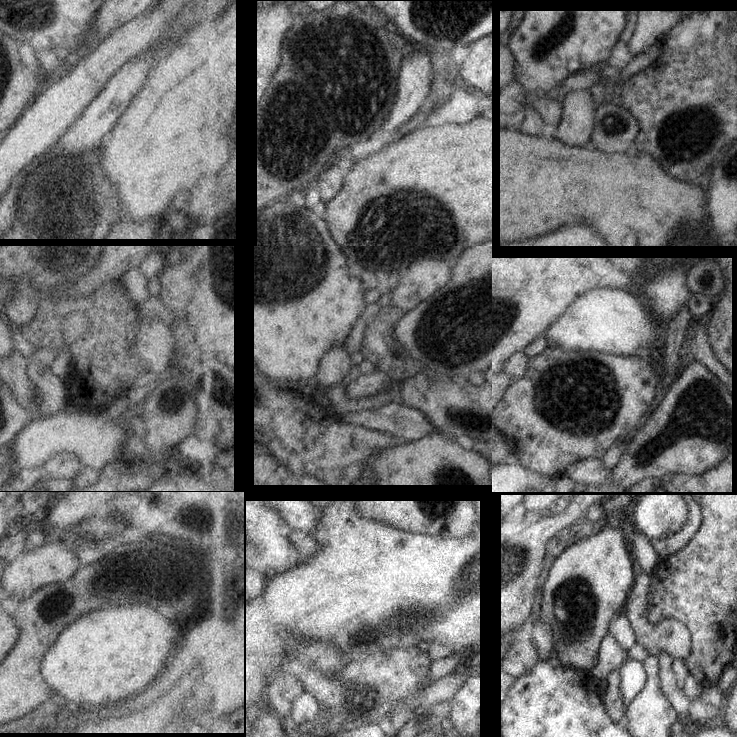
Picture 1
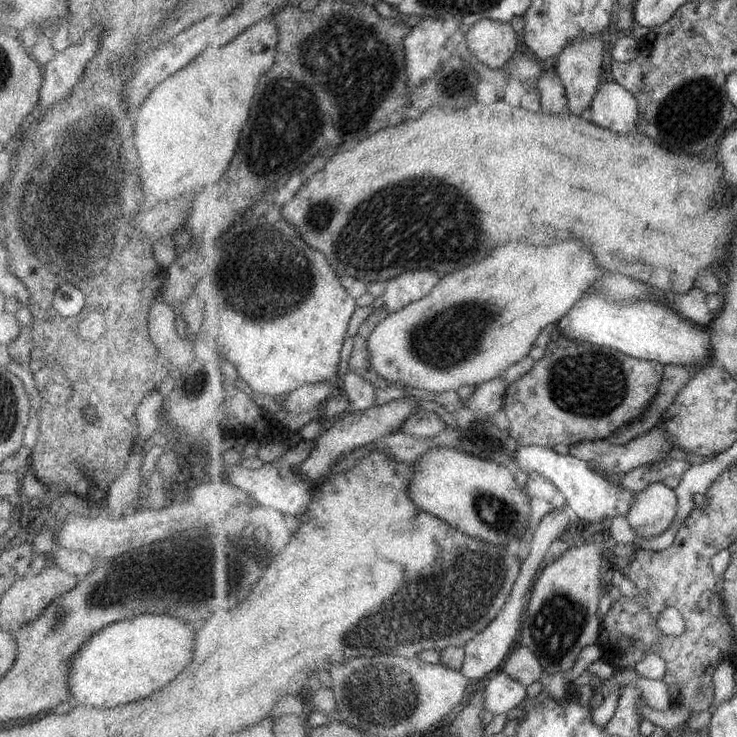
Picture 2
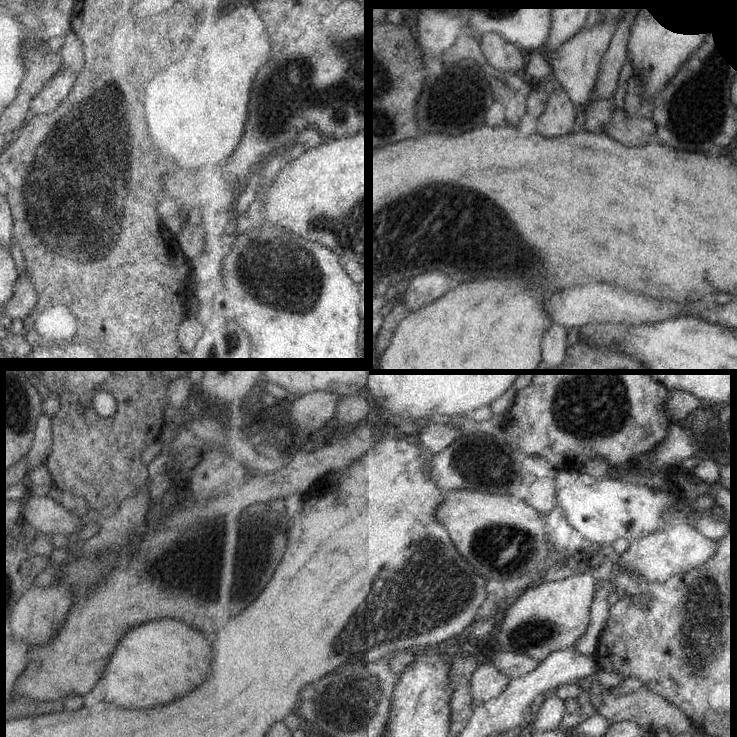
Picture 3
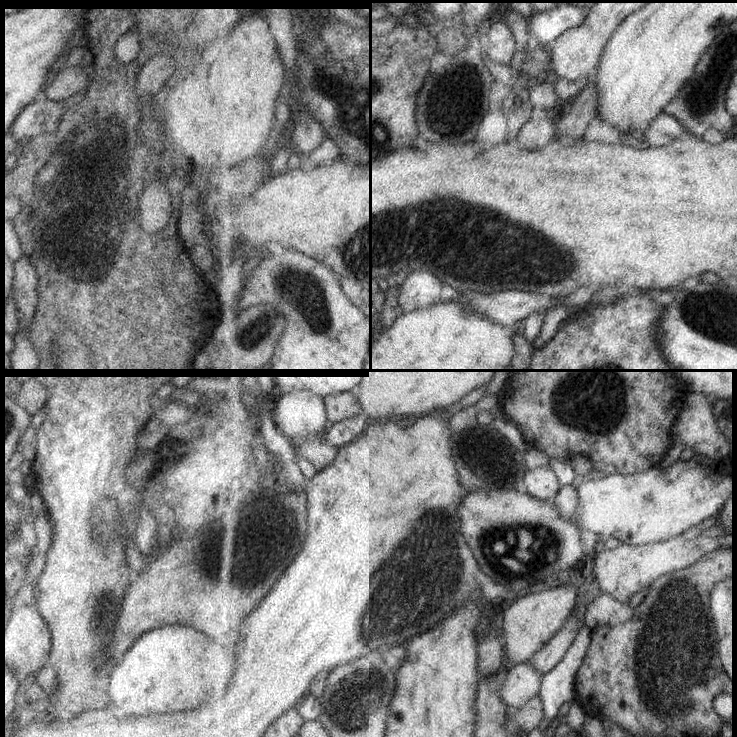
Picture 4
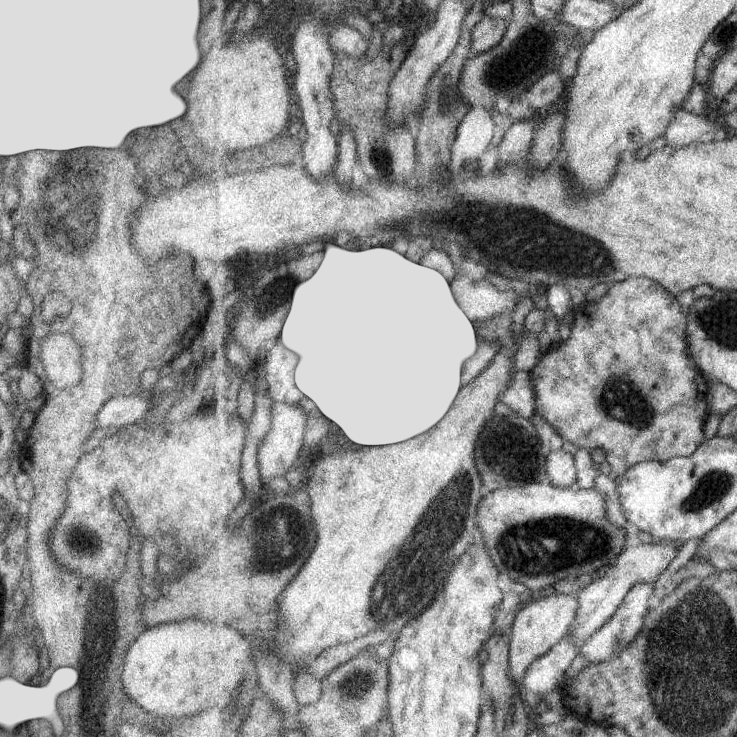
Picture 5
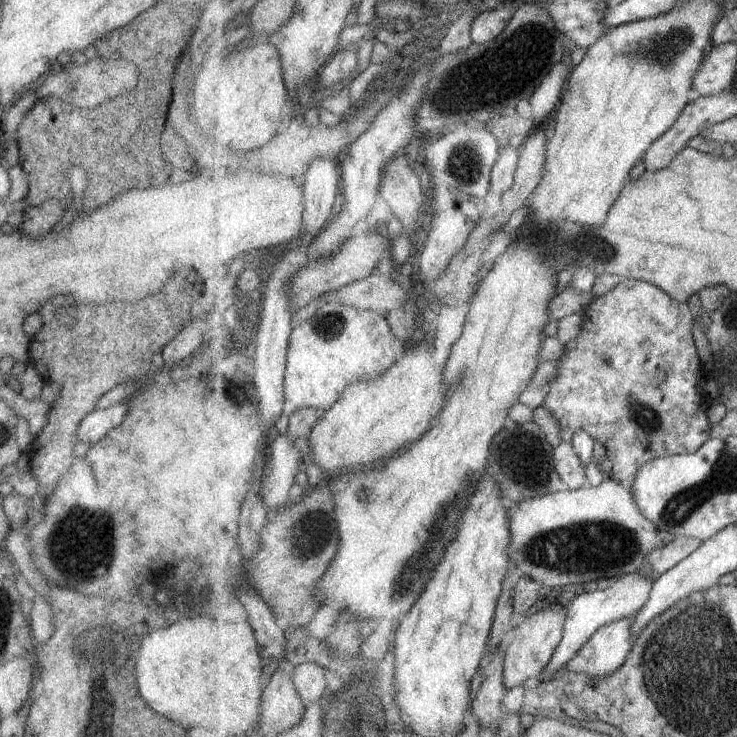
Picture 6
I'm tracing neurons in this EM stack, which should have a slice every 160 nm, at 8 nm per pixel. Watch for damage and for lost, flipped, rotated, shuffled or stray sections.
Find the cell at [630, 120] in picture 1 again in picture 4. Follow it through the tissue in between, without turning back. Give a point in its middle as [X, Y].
[666, 129]

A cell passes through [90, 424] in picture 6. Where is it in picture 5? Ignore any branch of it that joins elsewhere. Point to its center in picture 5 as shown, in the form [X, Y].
[116, 412]

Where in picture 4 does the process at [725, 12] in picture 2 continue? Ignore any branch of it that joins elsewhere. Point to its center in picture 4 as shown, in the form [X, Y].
[701, 108]

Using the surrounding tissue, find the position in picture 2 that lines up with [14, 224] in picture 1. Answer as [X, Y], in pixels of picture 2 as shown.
[21, 231]

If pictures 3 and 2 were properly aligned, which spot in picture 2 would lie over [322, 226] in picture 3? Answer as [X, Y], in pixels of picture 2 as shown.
[320, 232]

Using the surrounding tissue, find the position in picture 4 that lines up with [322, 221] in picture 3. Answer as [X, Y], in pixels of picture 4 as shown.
[328, 240]

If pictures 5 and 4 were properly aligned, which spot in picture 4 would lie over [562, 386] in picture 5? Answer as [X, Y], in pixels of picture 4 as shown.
[546, 395]

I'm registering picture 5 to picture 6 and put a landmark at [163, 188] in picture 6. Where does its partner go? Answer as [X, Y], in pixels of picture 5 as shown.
[163, 188]

